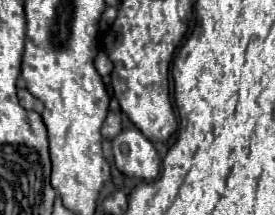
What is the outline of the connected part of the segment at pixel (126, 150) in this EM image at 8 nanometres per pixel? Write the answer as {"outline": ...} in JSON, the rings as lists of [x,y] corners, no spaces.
{"outline":[[[139,129],[121,131],[113,139],[113,157],[117,169],[127,177],[152,181],[161,171],[161,159],[153,143]]]}

